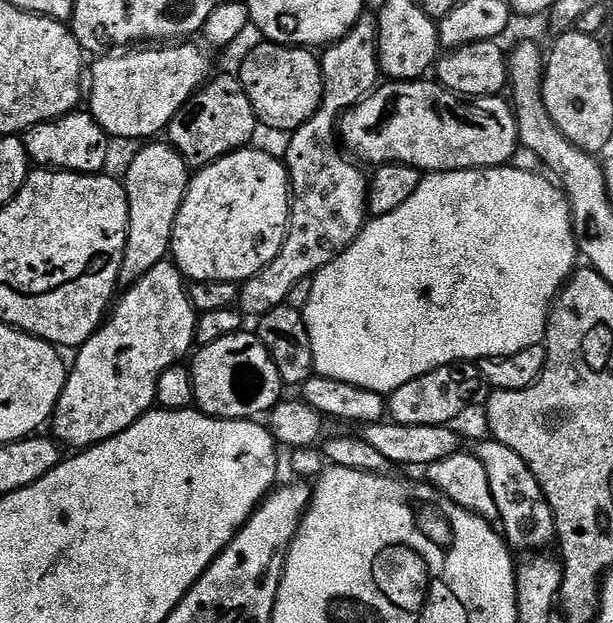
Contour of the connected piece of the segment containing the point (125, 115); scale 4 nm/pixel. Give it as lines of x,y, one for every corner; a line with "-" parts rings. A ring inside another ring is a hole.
184,40
179,44
152,44
147,48
112,52
109,58
100,58
93,66
91,63
92,95
89,98
87,95
86,106
88,102
87,109
105,134
112,138
152,140
159,135
156,134
159,130
160,133
167,131
172,117
209,81
213,73
209,51
194,43

